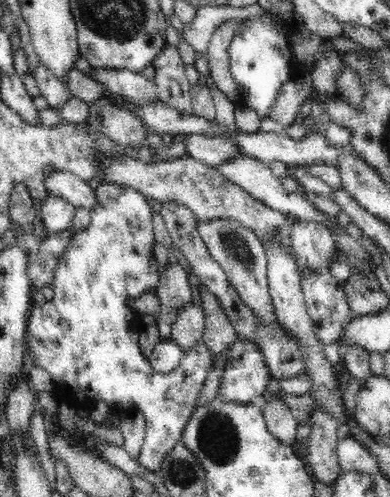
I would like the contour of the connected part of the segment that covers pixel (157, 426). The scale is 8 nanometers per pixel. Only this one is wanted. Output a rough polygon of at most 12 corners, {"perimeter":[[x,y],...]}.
{"perimeter":[[100,183],[29,311],[54,395],[141,411],[138,463],[182,437],[213,352],[168,374],[127,305],[158,287],[153,210]]}

